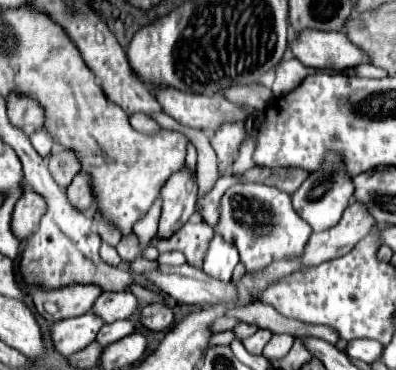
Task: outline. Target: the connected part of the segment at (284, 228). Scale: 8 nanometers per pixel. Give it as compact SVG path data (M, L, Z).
M259 183L233 185L227 189L221 199L219 215L213 231L237 247L241 263L249 275L267 269L275 261L299 259L305 249L305 237L311 235L311 225L295 213L291 195Z

